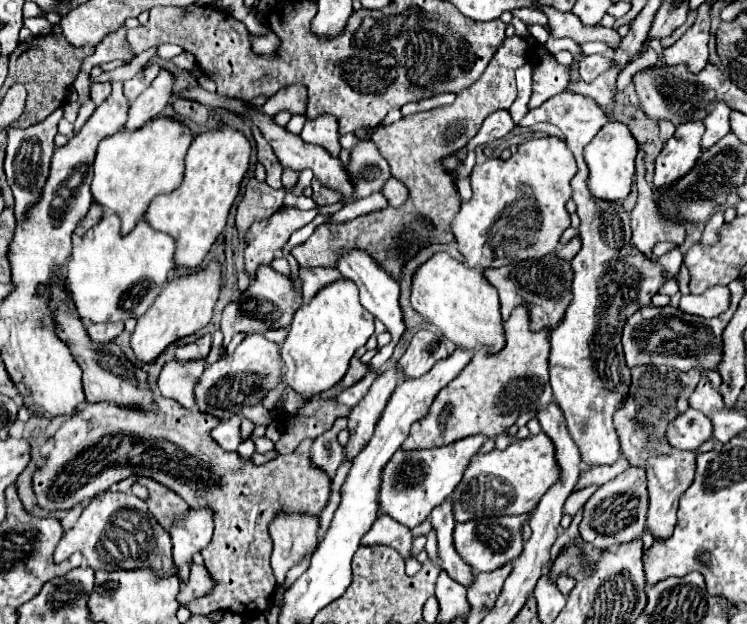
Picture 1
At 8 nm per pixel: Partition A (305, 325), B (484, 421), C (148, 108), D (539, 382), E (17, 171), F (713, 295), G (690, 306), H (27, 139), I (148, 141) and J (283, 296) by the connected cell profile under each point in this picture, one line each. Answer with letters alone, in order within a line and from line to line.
A
B D
C
E H
F G
I
J

